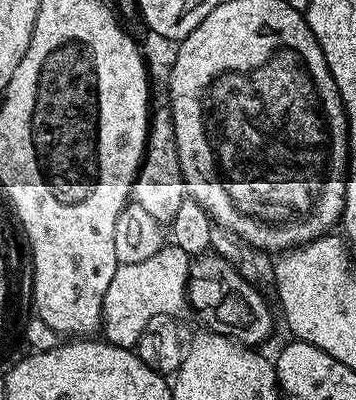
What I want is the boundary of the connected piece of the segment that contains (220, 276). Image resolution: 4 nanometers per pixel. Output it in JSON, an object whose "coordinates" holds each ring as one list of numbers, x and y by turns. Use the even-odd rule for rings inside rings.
{"coordinates":[[214,253,198,259,191,265,188,280,188,304,197,313,206,330,239,342,243,346,256,348,273,329,273,313,262,290,243,279,232,265]]}

